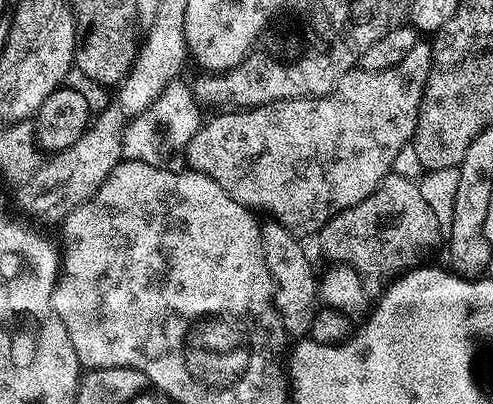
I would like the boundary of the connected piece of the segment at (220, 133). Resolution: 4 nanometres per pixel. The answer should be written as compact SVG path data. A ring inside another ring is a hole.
M419 42L396 68L382 72L352 70L345 73L328 96L276 100L248 110L218 111L210 115L213 117L210 120L208 117L195 138L191 138L185 151L188 167L223 186L223 190L227 190L227 194L243 207L258 213L269 212L265 214L280 222L291 235L316 237L335 214L370 196L383 178L392 173L399 150L410 147L432 69L432 47Z

